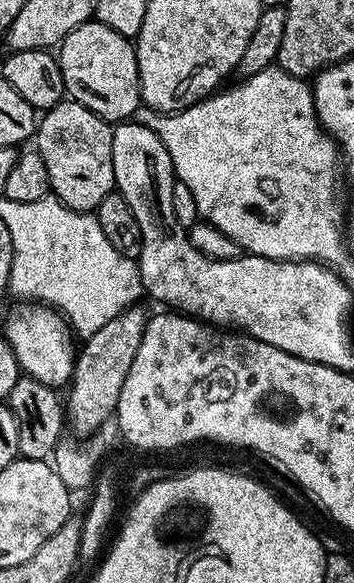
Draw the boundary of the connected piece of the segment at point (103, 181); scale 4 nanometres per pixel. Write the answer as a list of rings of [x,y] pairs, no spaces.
[[[64,99],[42,114],[36,128],[36,143],[36,152],[39,152],[45,162],[45,167],[48,168],[51,193],[70,209],[94,214],[95,210],[99,208],[101,199],[105,199],[105,195],[109,195],[115,189],[112,122],[97,116],[83,104]]]

